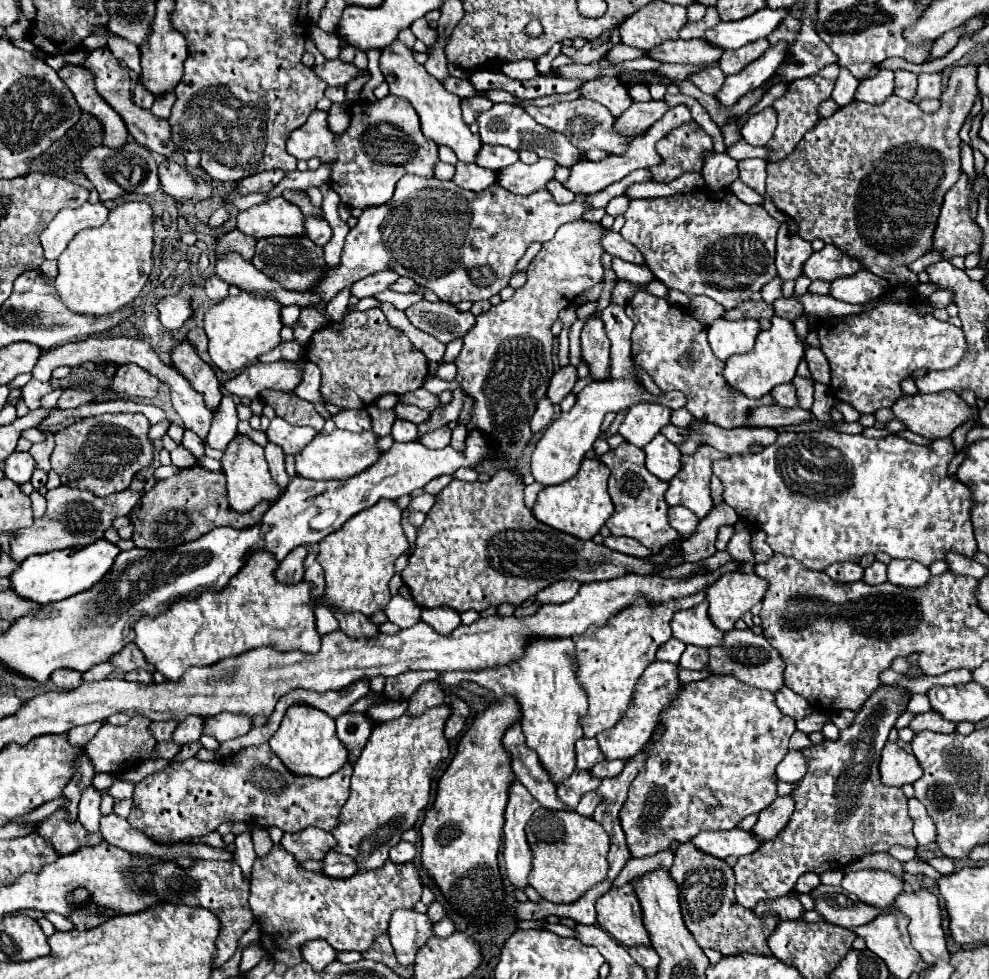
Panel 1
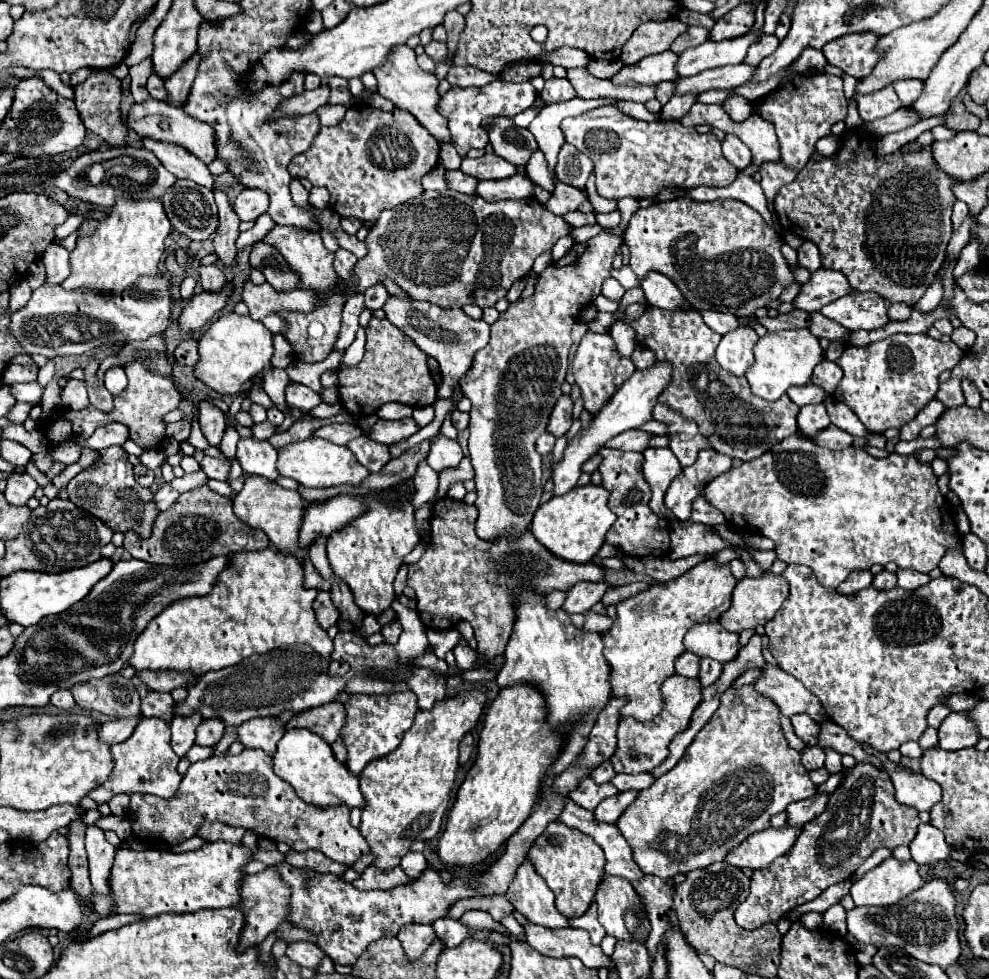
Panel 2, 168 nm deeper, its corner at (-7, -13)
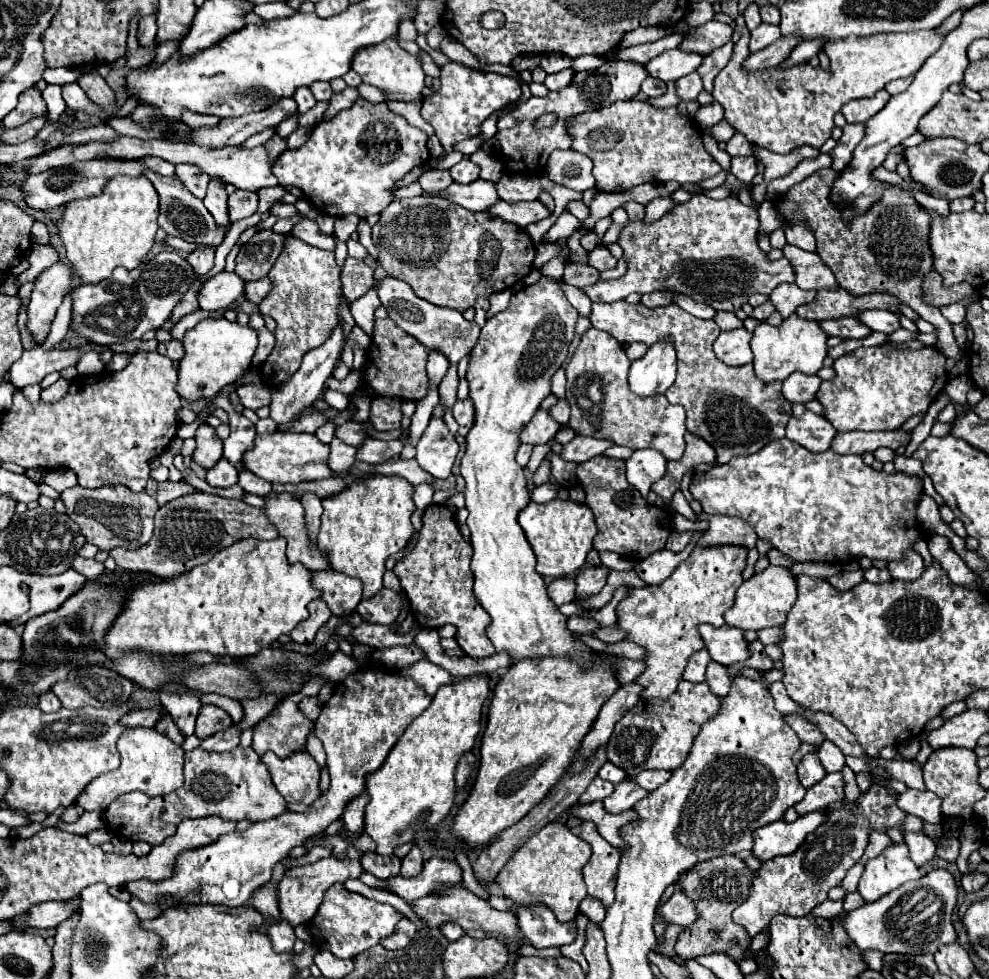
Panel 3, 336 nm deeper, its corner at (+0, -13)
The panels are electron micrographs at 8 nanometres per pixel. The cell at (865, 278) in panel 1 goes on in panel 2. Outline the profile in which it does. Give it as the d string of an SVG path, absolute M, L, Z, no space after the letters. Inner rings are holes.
M851 292L823 306L821 312L849 330L875 330L889 322L887 302L875 292Z

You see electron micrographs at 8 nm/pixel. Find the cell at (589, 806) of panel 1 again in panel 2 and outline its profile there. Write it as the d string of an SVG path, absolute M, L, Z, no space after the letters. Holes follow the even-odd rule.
M627 790L617 794L615 798L605 798L597 808L595 808L595 818L599 822L617 822L619 816L627 810L629 804L633 804L633 800L639 796L639 790Z

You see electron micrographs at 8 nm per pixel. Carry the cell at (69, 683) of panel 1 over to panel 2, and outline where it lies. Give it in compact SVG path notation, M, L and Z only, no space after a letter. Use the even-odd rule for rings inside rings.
M57 690L53 696L51 696L51 704L61 708L61 710L71 710L75 706L75 700L71 698L71 692L69 690Z

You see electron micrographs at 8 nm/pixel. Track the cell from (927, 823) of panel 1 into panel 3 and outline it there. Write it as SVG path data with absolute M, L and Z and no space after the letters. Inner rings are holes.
M908 832L908 834L904 834L904 842L906 842L906 846L910 850L910 858L916 866L924 866L936 854L936 844L926 834Z

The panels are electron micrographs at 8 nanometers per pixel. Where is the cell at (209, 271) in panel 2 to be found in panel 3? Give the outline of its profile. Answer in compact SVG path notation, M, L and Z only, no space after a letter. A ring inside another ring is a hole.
M212 248L196 250L196 252L188 254L188 262L194 268L196 276L206 276L214 266L214 250Z

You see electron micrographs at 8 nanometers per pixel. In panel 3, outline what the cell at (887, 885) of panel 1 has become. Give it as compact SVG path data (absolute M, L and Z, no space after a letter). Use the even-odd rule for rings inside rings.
M892 844L880 856L866 862L864 874L858 882L858 894L864 902L874 902L884 894L900 888L908 880L918 880L922 874L910 860L904 844Z

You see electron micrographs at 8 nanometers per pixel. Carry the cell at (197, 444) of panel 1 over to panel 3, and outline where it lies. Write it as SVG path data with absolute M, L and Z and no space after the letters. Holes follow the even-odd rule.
M220 458L220 462L206 474L206 482L216 488L234 486L236 480L238 480L238 470L226 458Z

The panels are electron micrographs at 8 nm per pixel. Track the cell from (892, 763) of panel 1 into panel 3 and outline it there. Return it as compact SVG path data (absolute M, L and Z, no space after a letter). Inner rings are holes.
M908 788L898 796L898 808L902 808L908 814L916 814L918 818L938 824L940 822L940 798L932 794L930 790L912 790Z

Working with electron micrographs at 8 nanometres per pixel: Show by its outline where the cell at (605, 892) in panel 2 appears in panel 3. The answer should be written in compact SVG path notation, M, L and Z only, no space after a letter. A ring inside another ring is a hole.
M582 822L580 838L592 846L592 858L584 866L584 882L588 886L588 896L600 900L608 908L614 902L614 884L620 862L620 850L608 844L596 832L596 824L592 822Z

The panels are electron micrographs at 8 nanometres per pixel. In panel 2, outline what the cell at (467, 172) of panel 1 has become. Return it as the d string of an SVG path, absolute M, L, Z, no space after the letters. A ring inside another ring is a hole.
M447 170L445 172L445 180L447 180L447 186L451 190L457 190L457 192L463 192L463 194L475 194L475 186L477 186L477 180L463 174L461 170Z

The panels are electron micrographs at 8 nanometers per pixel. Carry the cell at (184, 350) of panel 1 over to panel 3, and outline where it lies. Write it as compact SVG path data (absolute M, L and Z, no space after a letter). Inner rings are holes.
M200 424L194 440L196 440L194 460L206 470L212 468L222 458L222 440L216 436L210 424Z

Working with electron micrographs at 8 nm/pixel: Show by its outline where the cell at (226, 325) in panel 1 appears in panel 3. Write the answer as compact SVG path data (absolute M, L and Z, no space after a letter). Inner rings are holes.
M206 318L186 332L184 340L186 356L180 360L178 368L178 394L186 400L212 398L224 386L234 384L248 368L258 346L258 332L250 326L240 326L238 322L228 322L222 318Z

